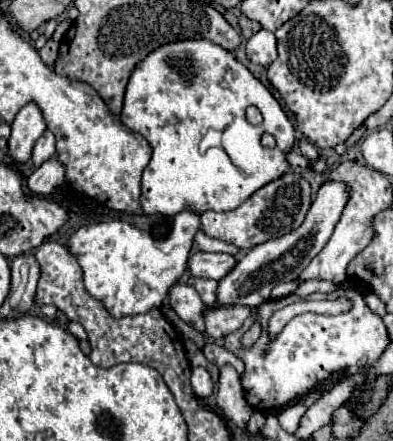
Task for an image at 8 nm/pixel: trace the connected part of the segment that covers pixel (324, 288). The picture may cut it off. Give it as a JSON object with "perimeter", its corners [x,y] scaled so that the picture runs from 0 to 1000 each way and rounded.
{"perimeter":[[[776,635],[776,639],[761,644],[751,667],[781,676],[796,662],[842,662],[842,658],[852,658],[852,644],[842,644],[842,639],[827,639],[827,635]]]}

